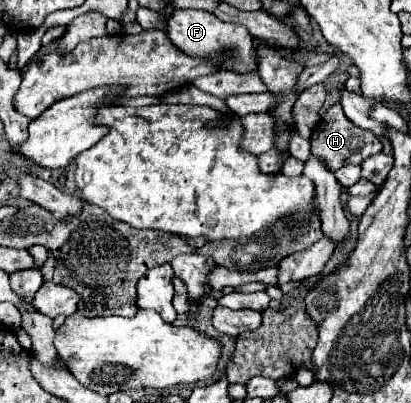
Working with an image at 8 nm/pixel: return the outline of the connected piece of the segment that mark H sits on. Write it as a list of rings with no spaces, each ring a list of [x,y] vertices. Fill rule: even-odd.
[[[335,103],[333,107],[327,109],[327,113],[323,115],[323,121],[319,121],[315,133],[311,135],[311,153],[325,161],[325,167],[327,169],[333,169],[337,171],[339,167],[347,165],[347,163],[353,163],[353,165],[361,165],[367,157],[375,155],[375,153],[381,153],[381,147],[373,147],[373,141],[371,141],[371,133],[367,131],[361,131],[359,127],[355,127],[343,113],[341,105]]]

